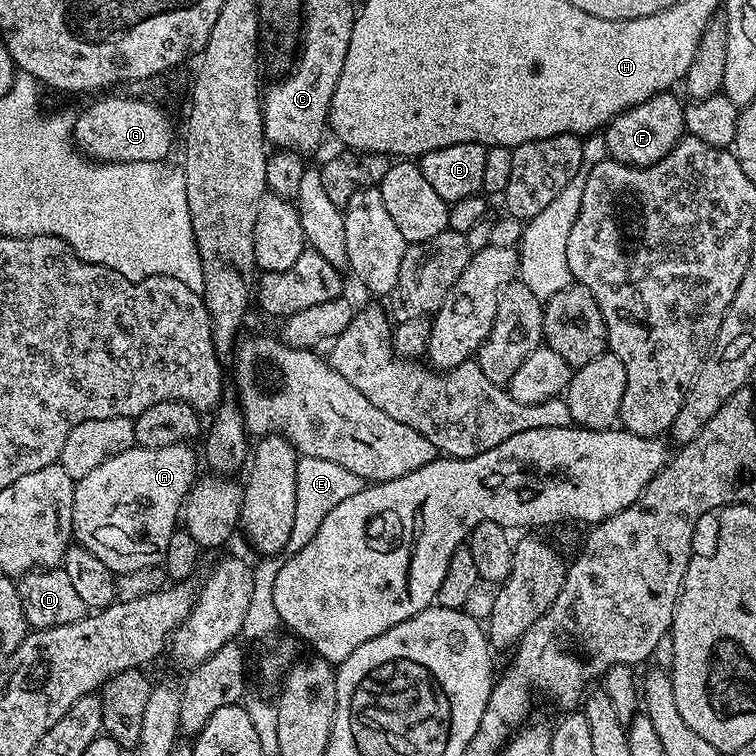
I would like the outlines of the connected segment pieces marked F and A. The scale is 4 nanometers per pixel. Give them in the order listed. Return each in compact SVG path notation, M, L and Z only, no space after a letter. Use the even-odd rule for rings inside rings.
M675 91L655 92L646 102L620 112L606 127L602 135L608 155L623 164L633 164L635 168L645 168L670 154L677 142L684 139L685 101L676 97Z
M188 442L162 446L161 449L134 446L130 450L122 450L122 454L106 458L102 466L94 466L90 474L75 481L72 503L72 535L75 543L90 550L94 558L102 558L102 562L106 562L114 574L159 565L170 538L178 531L184 499L198 479L198 452L191 446Z

